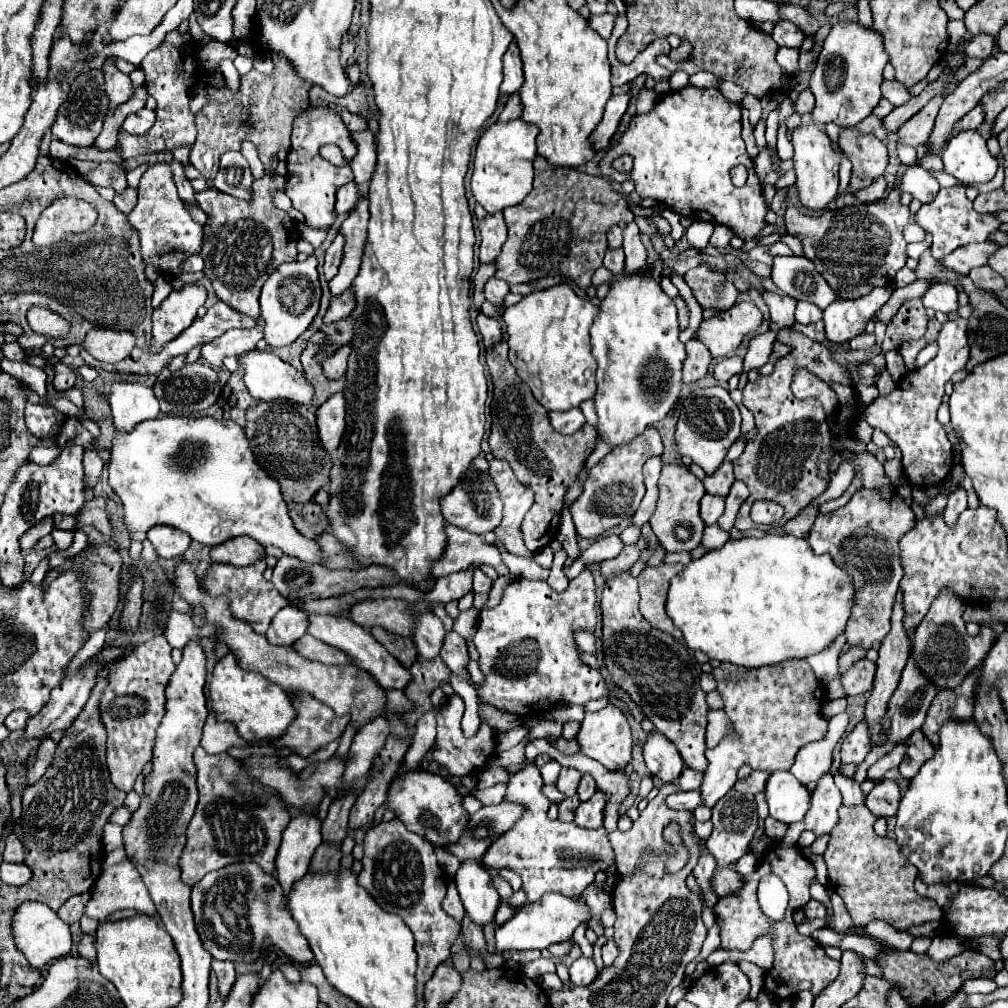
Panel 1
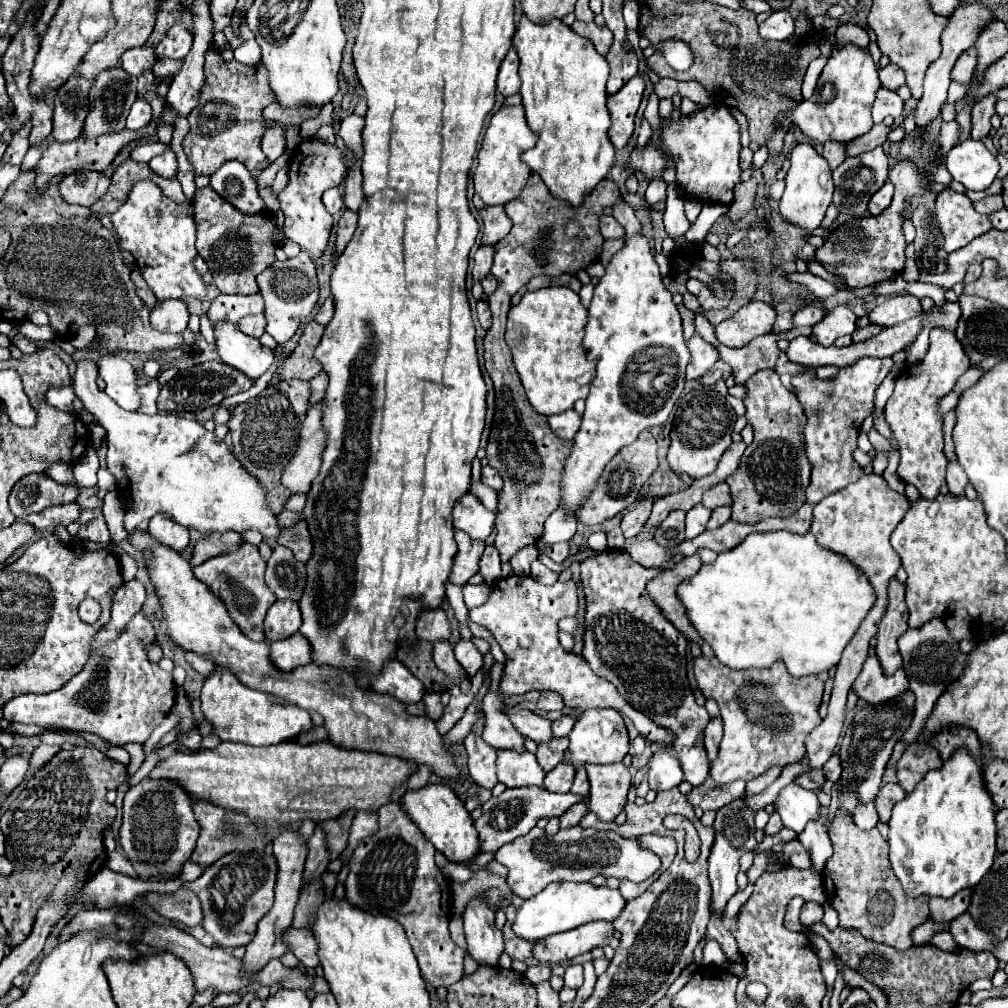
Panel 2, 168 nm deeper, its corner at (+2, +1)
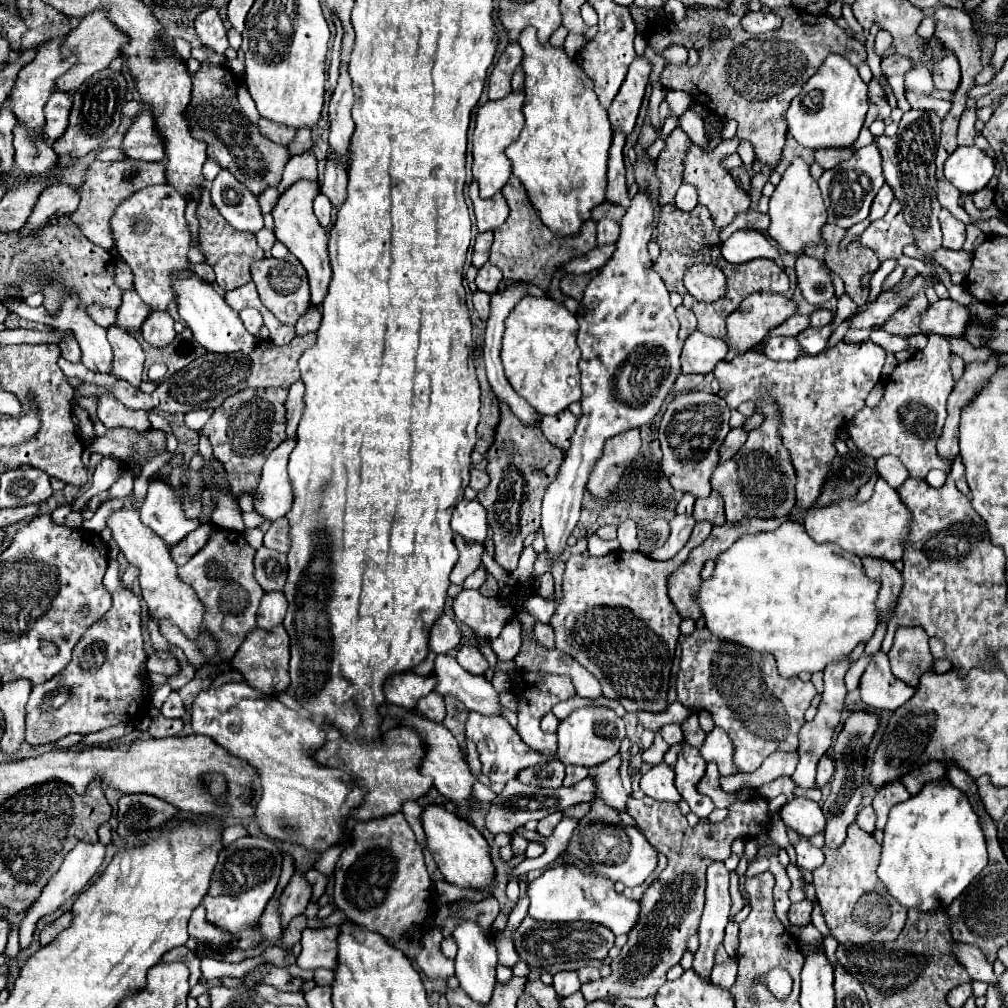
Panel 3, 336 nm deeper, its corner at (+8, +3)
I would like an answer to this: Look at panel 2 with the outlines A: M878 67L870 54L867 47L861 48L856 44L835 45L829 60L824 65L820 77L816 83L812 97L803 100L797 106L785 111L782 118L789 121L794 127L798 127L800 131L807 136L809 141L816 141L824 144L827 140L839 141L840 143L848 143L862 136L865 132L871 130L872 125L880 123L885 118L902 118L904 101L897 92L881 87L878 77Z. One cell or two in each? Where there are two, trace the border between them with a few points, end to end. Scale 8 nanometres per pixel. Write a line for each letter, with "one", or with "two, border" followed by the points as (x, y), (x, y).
A: two, border (880, 86), (877, 89), (870, 110), (874, 123)

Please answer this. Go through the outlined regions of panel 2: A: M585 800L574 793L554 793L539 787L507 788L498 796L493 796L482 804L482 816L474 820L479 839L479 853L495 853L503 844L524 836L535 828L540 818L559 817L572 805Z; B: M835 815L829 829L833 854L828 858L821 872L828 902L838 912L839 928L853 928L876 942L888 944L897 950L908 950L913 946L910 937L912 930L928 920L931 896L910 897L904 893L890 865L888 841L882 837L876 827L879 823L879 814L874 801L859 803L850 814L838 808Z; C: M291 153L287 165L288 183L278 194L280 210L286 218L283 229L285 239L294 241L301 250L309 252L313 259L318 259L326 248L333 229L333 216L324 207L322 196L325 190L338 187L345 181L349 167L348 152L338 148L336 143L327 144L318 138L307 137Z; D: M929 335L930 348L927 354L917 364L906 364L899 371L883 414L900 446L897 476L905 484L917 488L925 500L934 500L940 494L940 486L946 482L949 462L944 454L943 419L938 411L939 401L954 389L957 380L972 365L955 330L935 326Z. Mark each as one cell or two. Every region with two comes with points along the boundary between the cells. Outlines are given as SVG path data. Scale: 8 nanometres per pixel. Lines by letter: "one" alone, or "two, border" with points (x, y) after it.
A: one
B: two, border (850, 814), (853, 823), (862, 830), (875, 827)
C: one
D: one

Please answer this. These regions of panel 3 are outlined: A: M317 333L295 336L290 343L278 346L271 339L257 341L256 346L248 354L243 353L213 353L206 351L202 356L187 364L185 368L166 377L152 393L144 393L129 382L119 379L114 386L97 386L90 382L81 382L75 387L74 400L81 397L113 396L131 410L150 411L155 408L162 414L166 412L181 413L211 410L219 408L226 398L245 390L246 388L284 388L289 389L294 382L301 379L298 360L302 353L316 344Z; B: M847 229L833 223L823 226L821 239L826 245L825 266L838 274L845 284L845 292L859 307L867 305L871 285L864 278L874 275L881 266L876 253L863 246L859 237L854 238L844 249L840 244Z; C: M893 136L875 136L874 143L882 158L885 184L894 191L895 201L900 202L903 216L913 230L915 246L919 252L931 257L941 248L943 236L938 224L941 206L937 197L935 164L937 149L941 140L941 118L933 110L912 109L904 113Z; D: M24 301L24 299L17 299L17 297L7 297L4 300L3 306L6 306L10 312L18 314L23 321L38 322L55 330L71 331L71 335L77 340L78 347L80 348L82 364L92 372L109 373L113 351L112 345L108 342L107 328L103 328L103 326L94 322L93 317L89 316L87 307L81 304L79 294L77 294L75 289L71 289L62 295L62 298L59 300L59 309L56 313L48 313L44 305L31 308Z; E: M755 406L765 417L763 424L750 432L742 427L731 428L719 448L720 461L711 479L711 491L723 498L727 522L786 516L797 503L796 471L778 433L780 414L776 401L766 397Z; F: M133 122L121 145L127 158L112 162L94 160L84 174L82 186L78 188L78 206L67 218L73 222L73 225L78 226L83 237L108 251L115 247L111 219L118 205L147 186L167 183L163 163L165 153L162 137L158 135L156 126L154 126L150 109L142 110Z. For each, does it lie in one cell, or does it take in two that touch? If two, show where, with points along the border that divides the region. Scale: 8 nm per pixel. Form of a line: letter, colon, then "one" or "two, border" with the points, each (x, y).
A: one
B: one
C: one
D: one
E: two, border (748, 432), (746, 439), (738, 450), (728, 459), (719, 462)
F: two, border (127, 157), (145, 160), (162, 162)

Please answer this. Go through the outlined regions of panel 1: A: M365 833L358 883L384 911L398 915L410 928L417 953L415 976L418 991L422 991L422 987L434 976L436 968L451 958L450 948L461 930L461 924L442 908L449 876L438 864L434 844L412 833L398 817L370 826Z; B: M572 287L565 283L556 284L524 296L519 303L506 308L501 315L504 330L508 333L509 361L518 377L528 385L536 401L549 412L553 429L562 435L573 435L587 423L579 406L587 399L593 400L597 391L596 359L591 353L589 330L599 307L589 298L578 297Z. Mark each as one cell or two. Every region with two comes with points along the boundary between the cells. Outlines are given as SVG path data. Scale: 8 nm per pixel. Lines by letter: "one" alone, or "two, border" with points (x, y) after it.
A: one
B: two, border (578, 407), (563, 411), (549, 412)

